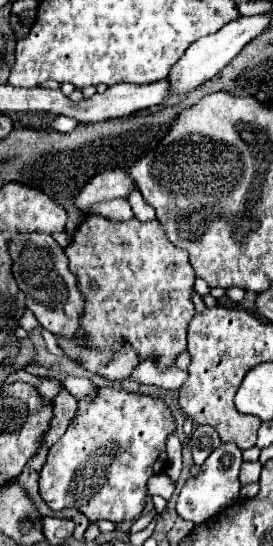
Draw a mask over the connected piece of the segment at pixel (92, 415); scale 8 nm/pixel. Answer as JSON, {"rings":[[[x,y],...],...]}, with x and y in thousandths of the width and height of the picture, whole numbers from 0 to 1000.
{"rings":[[[352,709],[352,720],[286,734],[286,753],[264,764],[242,793],[183,819],[176,841],[147,866],[147,907],[198,936],[264,929],[315,943],[330,958],[359,951],[484,954],[520,943],[542,896],[535,881],[615,855],[608,804],[645,793],[645,767],[586,727],[484,720],[462,712]]]}

